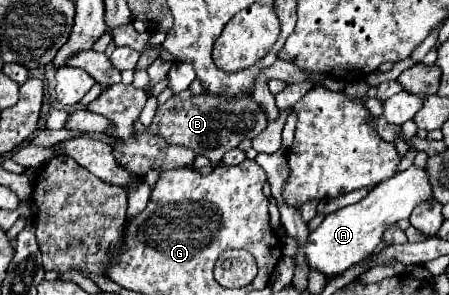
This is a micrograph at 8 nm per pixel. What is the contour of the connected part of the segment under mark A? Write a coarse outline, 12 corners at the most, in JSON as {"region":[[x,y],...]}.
{"region":[[410,166],[364,200],[328,214],[304,244],[306,264],[342,274],[386,226],[432,198]]}

